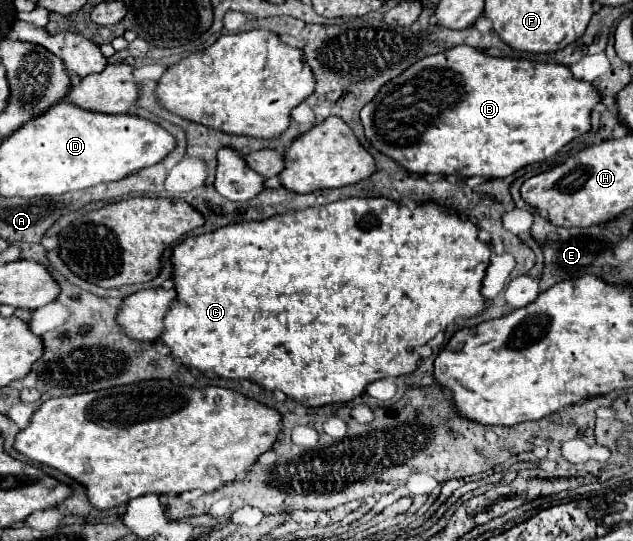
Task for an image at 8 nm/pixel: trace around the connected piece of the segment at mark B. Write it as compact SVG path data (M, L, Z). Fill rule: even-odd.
M462 44L426 56L390 80L376 98L362 108L360 120L370 144L410 172L506 178L528 164L554 156L570 140L586 134L590 130L590 112L600 100L602 94L598 88L574 78L568 66L498 58Z

